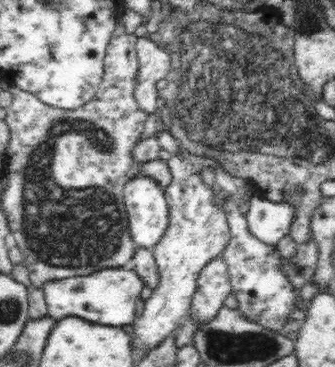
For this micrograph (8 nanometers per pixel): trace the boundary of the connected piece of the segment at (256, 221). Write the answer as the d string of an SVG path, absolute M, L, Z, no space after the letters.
M253 195L249 199L249 208L244 213L244 218L254 237L265 245L276 247L282 237L289 235L295 212L296 206L291 200L273 202L269 198Z

